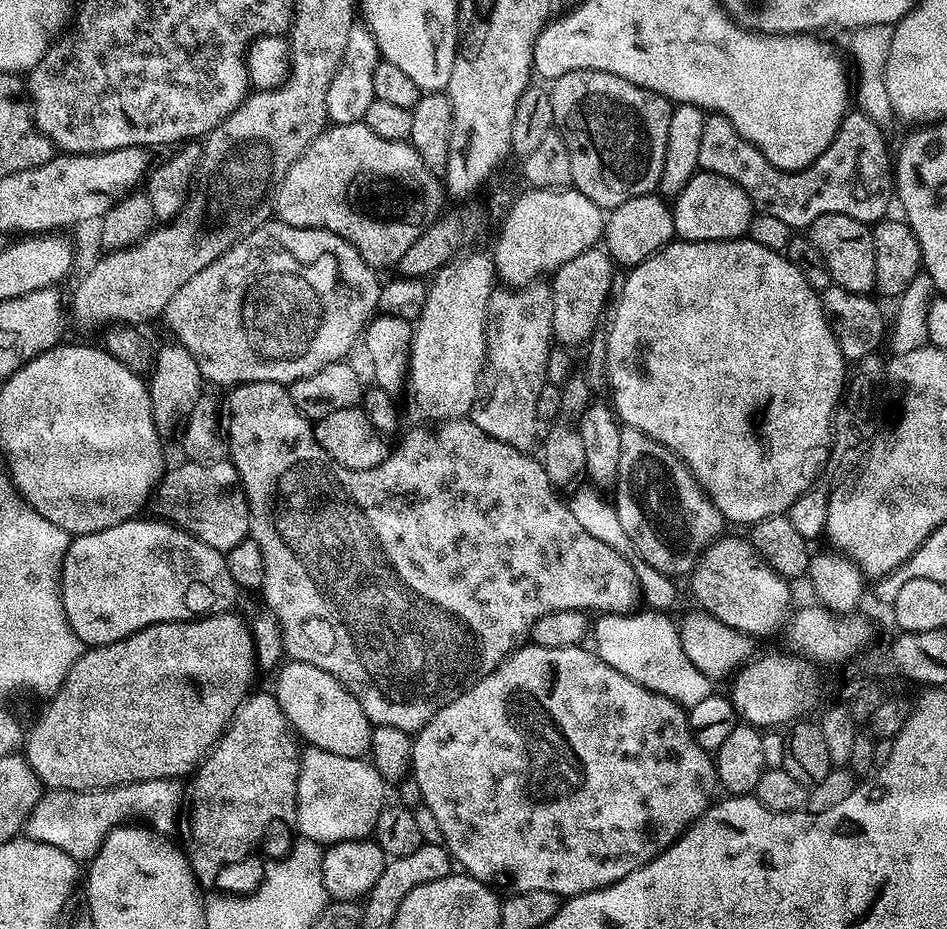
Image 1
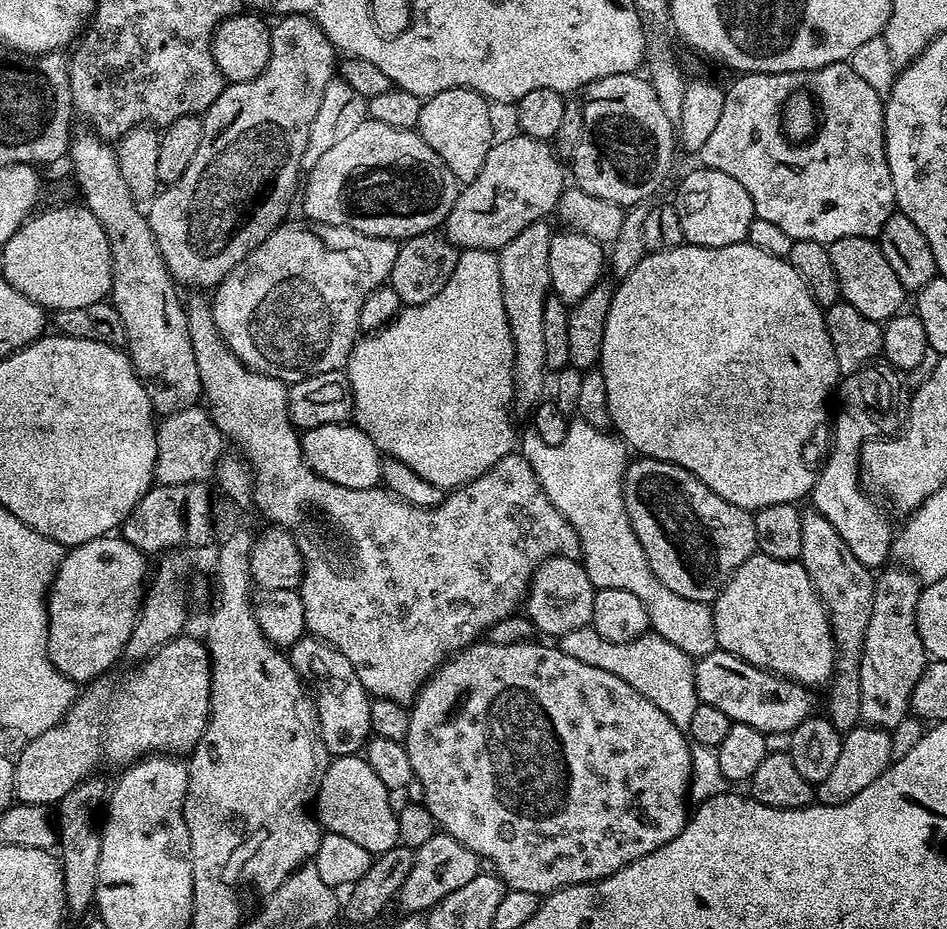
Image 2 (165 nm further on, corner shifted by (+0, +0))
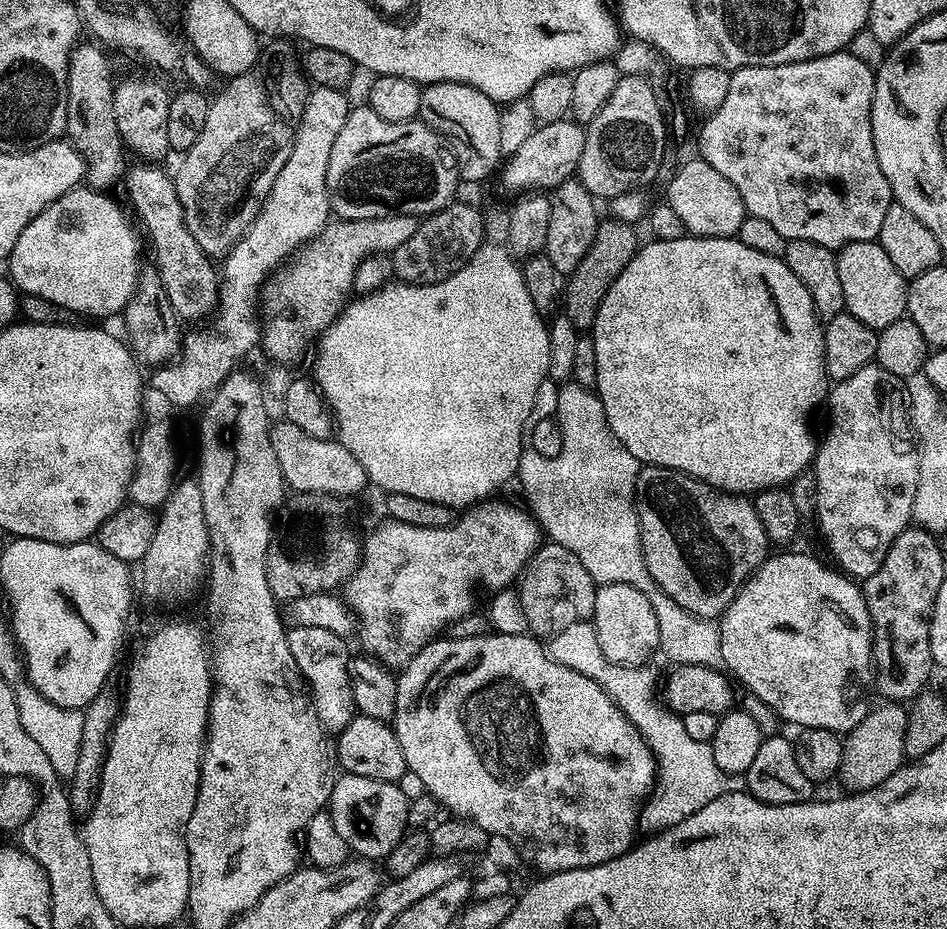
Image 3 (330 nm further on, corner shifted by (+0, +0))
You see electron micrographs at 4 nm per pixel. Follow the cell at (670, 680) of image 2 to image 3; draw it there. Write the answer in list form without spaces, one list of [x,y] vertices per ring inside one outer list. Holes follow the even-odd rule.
[[[588,622],[566,626],[551,637],[550,655],[562,666],[586,674],[626,714],[626,718],[642,734],[656,757],[656,782],[646,801],[641,807],[638,828],[641,833],[655,834],[678,826],[690,814],[698,814],[702,806],[714,802],[724,792],[742,792],[746,788],[743,775],[723,772],[718,766],[711,744],[698,742],[686,735],[683,719],[670,710],[658,699],[658,680],[648,666],[628,667],[616,665],[602,652],[598,644],[596,629]]]

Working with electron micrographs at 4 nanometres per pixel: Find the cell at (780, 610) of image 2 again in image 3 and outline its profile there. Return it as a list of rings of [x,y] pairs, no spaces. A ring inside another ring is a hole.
[[[792,550],[777,551],[780,552],[777,556],[776,553],[769,555],[768,559],[741,586],[740,591],[736,593],[736,597],[730,602],[730,606],[724,611],[724,615],[719,617],[724,668],[733,677],[736,675],[748,687],[747,691],[755,696],[761,705],[765,704],[770,711],[777,712],[782,719],[797,724],[797,729],[821,728],[837,734],[847,734],[852,731],[854,726],[858,726],[858,722],[862,722],[862,718],[866,718],[866,714],[871,712],[874,707],[872,692],[874,696],[876,669],[872,654],[874,633],[872,631],[870,610],[864,601],[861,585],[855,579],[849,578],[843,571],[837,570],[835,567],[832,567],[833,569],[827,568],[822,561],[815,560],[814,557],[807,556],[804,552],[788,551]]]

